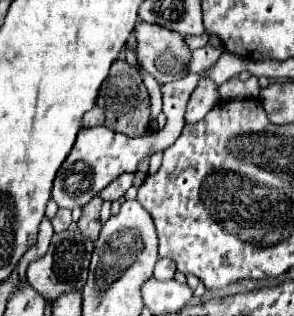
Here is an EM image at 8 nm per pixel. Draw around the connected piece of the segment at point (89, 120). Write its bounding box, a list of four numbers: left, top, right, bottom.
[83,106,105,128]

